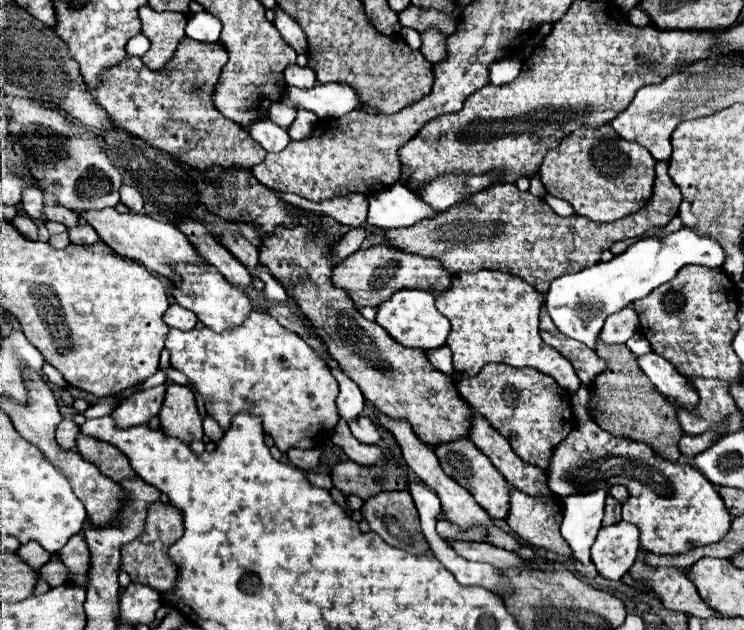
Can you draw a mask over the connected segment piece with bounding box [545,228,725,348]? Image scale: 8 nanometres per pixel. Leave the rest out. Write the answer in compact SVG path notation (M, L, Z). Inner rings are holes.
M681 228L679 232L669 234L667 238L641 238L627 252L615 256L611 262L599 262L591 268L583 268L575 274L565 274L551 282L549 292L545 294L545 308L555 322L555 326L569 338L581 340L589 348L595 346L603 322L609 314L625 308L637 298L647 296L657 286L675 278L675 274L687 264L699 264L709 268L719 268L725 260L723 248L711 238L697 236L695 232Z

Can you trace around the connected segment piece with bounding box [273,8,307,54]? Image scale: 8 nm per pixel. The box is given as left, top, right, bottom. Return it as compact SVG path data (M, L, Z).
M275 8L275 20L273 20L273 24L275 24L275 28L279 30L281 38L283 38L297 54L305 54L305 52L307 52L305 34L303 34L303 30L299 28L299 24L297 24L293 18L285 16L279 8Z

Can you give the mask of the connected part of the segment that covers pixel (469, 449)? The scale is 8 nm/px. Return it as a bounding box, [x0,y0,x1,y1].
[433,438,509,518]

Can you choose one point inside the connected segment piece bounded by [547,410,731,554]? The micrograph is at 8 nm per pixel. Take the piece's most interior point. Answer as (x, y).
(674, 507)

